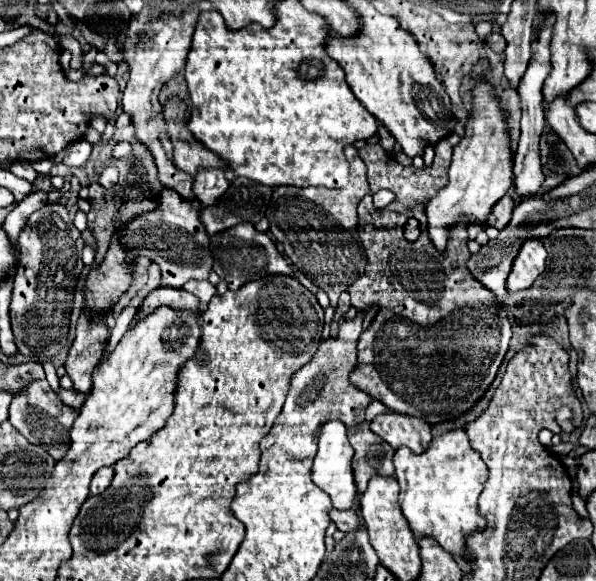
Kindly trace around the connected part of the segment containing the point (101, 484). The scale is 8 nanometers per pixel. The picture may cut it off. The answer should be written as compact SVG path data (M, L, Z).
M99 468L91 478L91 494L101 494L113 478L113 468Z

